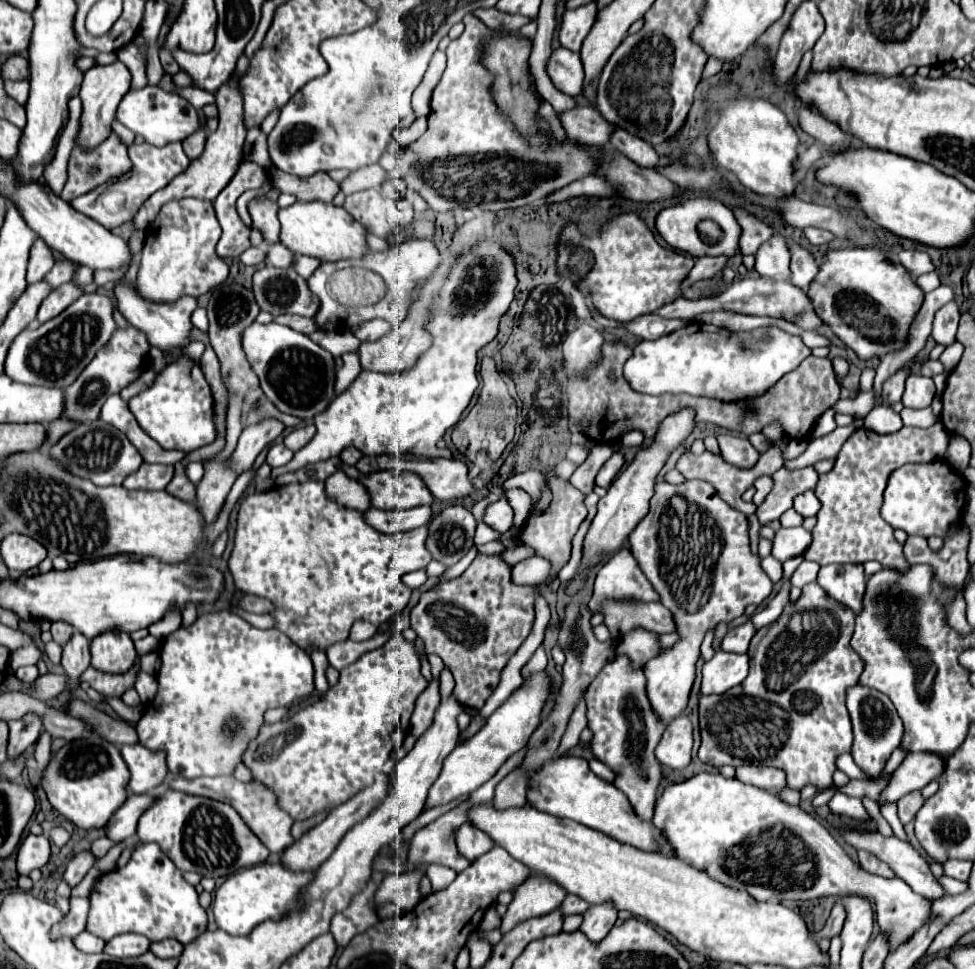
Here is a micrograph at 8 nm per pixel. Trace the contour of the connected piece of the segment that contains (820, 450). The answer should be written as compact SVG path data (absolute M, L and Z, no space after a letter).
M848 425L848 427L836 427L834 431L808 441L806 451L802 455L798 455L798 459L792 459L790 463L786 463L786 469L788 471L796 471L800 467L814 465L814 463L818 463L822 459L836 459L838 457L838 451L842 449L842 443L852 433L854 433L854 427L852 425Z

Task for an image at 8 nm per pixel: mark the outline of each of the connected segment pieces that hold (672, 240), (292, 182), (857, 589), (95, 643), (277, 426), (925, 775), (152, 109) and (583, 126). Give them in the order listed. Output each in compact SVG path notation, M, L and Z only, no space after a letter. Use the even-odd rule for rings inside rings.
M684 199L676 205L670 205L666 207L658 217L656 217L656 229L658 233L664 237L664 241L678 249L678 251L684 251L692 257L704 257L704 255L710 255L710 257L718 257L718 255L726 255L726 257L736 257L740 255L738 251L738 237L742 235L742 227L738 227L738 221L734 217L734 213L724 207L720 201L714 201L714 199ZM704 219L712 219L714 223L720 225L722 229L722 239L714 245L708 245L702 241L700 237L700 231L698 231L698 223L704 221Z
M274 171L274 185L280 191L288 191L298 197L298 201L324 201L330 203L334 195L340 191L340 183L336 183L326 171L318 171L308 179L300 179L288 175L284 171Z
M826 565L818 573L818 585L832 599L848 605L854 613L862 607L864 581L866 577L862 565Z
M118 629L96 635L90 643L92 667L106 673L124 673L134 665L136 649L130 635Z
M266 419L258 425L246 427L238 439L234 453L230 455L230 461L228 461L230 471L234 471L236 475L242 475L244 471L248 471L254 459L258 457L258 453L266 445L270 445L282 431L284 431L284 425L274 419Z
M930 751L906 755L906 759L894 771L892 781L882 793L882 797L886 801L898 801L902 795L926 787L930 781L938 779L942 771L944 771L942 759L938 759L938 755L930 755Z
M148 85L144 89L130 89L124 101L120 103L116 117L134 135L144 137L146 143L158 145L158 147L174 141L184 141L200 127L198 111L186 99L174 93L166 93L160 87L148 87Z
M574 107L574 111L566 111L566 115L558 115L566 135L578 143L602 147L608 143L612 125L598 115L592 107Z

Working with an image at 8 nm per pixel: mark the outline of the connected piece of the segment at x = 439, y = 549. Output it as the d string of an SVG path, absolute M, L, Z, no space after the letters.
M462 505L446 507L430 521L430 537L426 547L434 559L442 561L446 567L452 567L474 545L474 529L476 521L470 509Z

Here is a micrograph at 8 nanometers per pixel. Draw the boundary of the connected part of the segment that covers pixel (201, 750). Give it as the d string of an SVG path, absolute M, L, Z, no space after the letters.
M216 611L216 613L200 615L194 625L180 627L178 631L170 633L164 639L164 645L160 649L160 659L162 659L162 665L160 665L158 675L156 675L158 693L150 703L144 705L144 713L142 713L140 721L136 723L136 731L138 731L140 743L144 747L148 747L150 751L164 751L166 753L166 765L168 765L172 775L180 775L186 779L194 779L194 777L202 777L202 775L208 775L208 777L232 775L234 769L242 763L242 755L244 755L246 747L250 745L250 739L258 737L258 731L264 725L264 713L268 709L274 709L274 707L290 707L314 691L314 667L312 667L310 655L306 655L304 649L300 649L288 635L282 635L282 631L278 631L278 629L268 629L268 631L256 629L248 621L244 621L242 617L238 617L236 613L230 613L230 611Z

